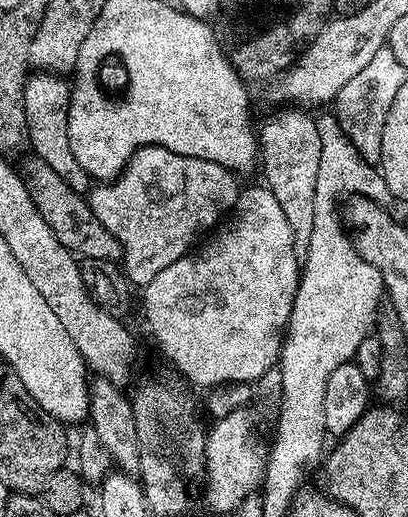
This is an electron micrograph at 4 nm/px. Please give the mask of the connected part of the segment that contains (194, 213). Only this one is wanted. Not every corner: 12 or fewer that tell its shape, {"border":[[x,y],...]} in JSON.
{"border":[[140,147],[90,188],[132,285],[234,208],[228,168]]}

